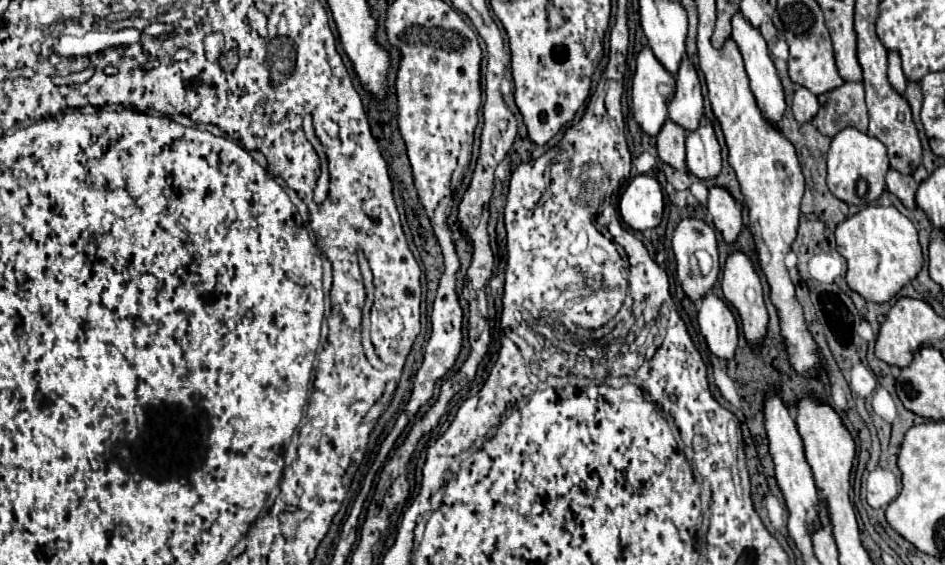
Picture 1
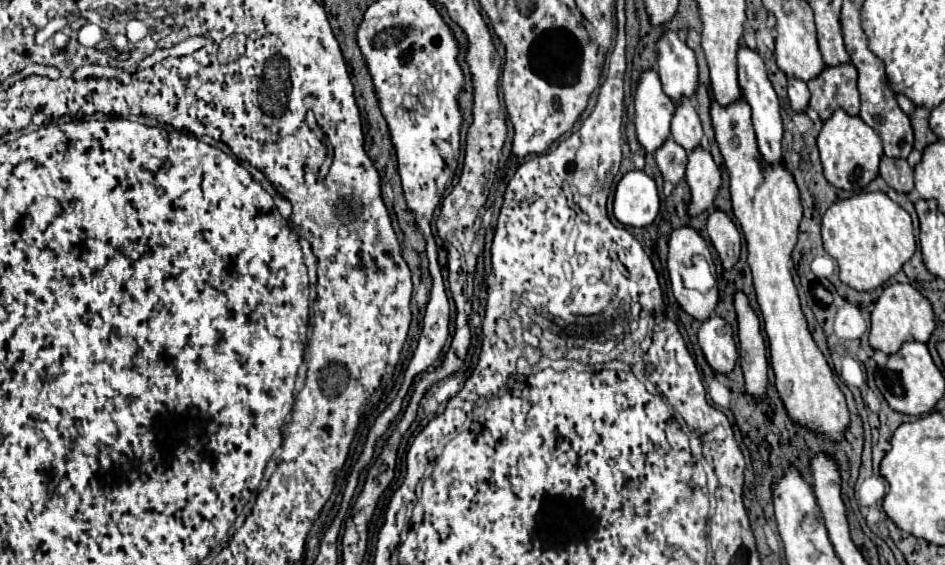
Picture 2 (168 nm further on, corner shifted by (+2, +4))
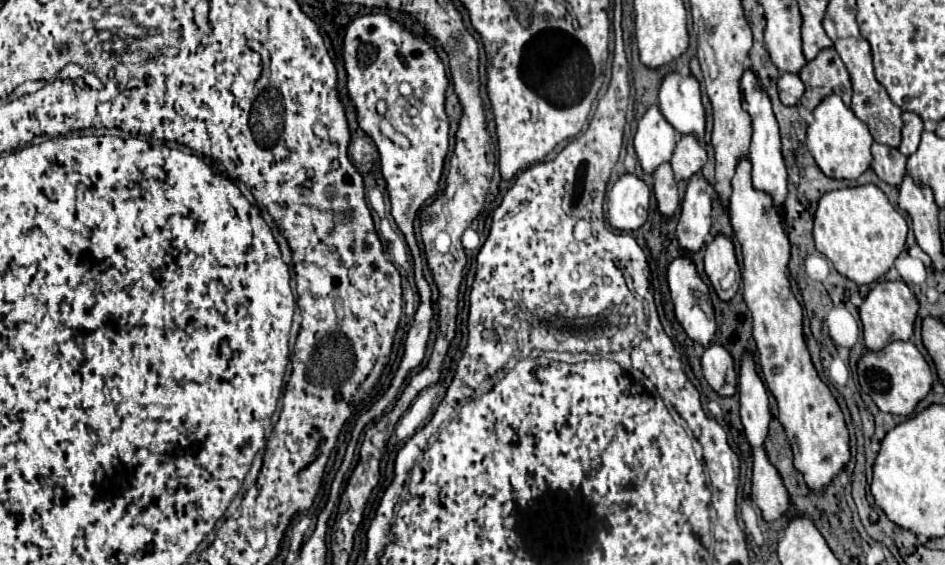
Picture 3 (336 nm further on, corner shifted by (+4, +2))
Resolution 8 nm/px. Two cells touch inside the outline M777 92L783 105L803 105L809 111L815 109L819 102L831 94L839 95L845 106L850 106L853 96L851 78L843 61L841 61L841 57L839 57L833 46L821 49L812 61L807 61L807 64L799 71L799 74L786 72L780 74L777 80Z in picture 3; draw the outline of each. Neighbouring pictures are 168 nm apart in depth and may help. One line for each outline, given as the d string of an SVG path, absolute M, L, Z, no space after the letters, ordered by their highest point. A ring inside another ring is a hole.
M835 48L821 49L812 61L799 71L799 77L805 84L805 92L798 105L812 111L825 97L836 94L845 106L850 106L853 96L851 78Z
M783 73L777 80L777 92L779 100L786 106L798 106L799 99L805 92L805 84L802 83L799 74Z

